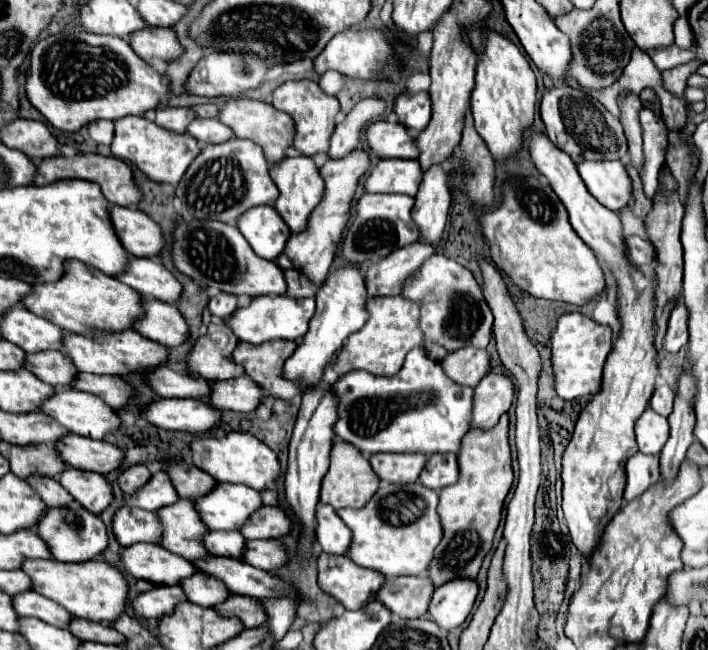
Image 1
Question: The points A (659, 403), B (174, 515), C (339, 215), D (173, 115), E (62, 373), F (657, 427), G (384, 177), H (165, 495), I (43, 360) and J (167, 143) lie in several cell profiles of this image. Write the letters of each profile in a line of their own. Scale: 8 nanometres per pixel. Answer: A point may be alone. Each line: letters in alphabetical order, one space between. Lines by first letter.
A
B
C
D
E I
F
G
H
J

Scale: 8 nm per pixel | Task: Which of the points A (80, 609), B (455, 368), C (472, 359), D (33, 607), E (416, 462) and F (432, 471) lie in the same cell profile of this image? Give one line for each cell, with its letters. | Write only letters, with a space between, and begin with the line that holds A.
A
B C
D
E
F

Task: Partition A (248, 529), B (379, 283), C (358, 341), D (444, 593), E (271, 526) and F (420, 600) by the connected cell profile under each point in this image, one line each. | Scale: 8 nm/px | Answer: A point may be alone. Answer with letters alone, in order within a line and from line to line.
A E
B
C
D
F

